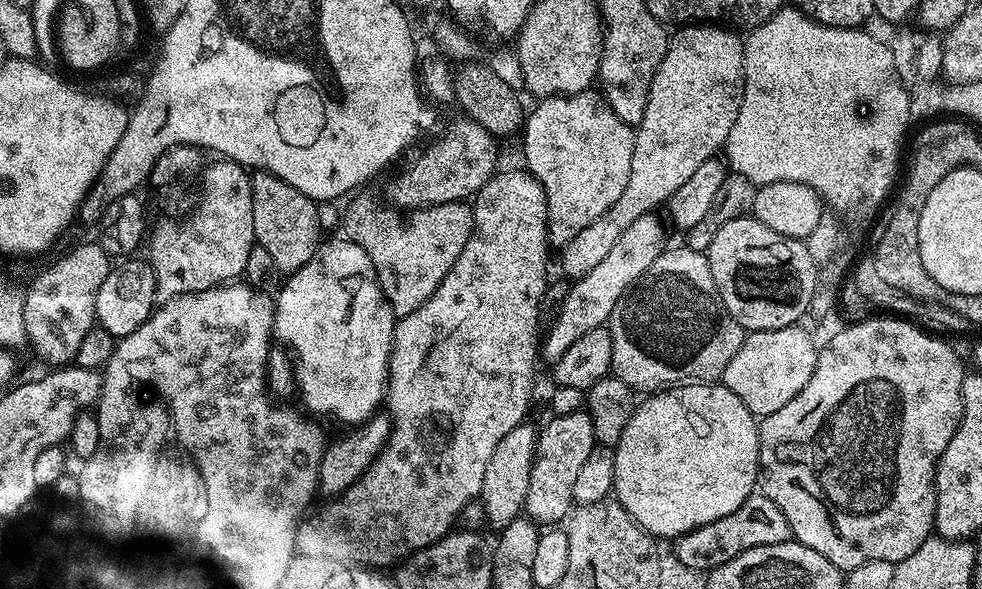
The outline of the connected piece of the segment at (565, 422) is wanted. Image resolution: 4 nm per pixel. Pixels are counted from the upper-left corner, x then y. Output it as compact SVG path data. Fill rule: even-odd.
M587 411L552 416L549 421L544 429L539 429L536 438L536 457L530 470L530 490L526 490L524 503L524 512L544 526L555 525L571 513L574 507L574 482L586 458L590 458L590 450L597 447L594 426Z

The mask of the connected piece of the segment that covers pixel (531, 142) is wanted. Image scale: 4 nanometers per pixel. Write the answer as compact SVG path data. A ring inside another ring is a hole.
M596 90L545 96L537 104L523 122L524 160L546 194L549 241L563 246L622 198L636 134L633 125L622 122Z

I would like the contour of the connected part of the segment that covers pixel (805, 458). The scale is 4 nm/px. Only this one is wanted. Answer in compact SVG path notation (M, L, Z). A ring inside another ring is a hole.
M888 318L892 320L864 320L861 324L849 323L838 338L829 345L821 347L816 357L814 374L810 374L810 382L782 406L782 410L774 410L774 414L763 417L759 421L760 430L760 475L759 487L765 496L770 498L786 514L792 526L792 534L797 544L810 546L810 550L818 550L822 558L830 558L834 566L841 570L851 570L866 562L890 562L895 566L899 560L910 558L926 538L933 535L936 526L936 467L940 465L946 446L950 446L950 438L960 425L962 418L962 382L966 375L960 356L947 344L947 339L936 334L929 334L923 327L912 325L908 318Z

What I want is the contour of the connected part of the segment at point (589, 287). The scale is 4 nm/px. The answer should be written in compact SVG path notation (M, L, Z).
M656 214L639 216L622 230L622 235L618 237L618 242L614 242L614 247L606 253L606 258L590 270L582 279L575 281L572 289L564 296L564 301L560 304L560 313L556 316L556 321L552 324L552 329L548 332L548 337L542 340L542 356L555 362L582 338L582 334L590 334L590 330L603 328L612 319L614 306L626 295L629 288L636 281L641 280L654 266L654 262L666 251L664 244L664 224Z

